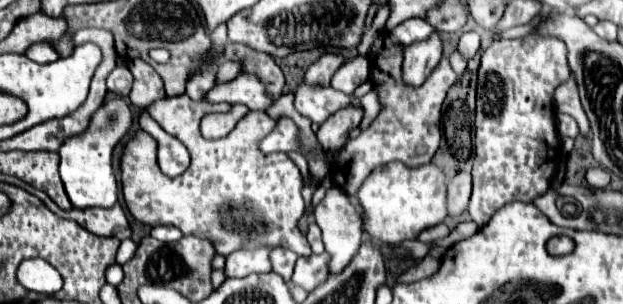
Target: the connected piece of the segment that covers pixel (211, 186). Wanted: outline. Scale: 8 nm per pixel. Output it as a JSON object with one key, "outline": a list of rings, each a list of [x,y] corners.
{"outline":[[[187,95],[163,97],[155,101],[155,121],[187,147],[187,151],[191,153],[191,165],[183,175],[175,179],[163,175],[155,159],[155,139],[149,133],[139,131],[135,139],[131,139],[129,145],[125,147],[123,159],[121,159],[123,195],[125,195],[131,215],[137,221],[151,225],[151,227],[175,225],[177,229],[181,229],[183,235],[209,239],[215,251],[223,257],[247,245],[261,245],[261,243],[263,247],[285,247],[285,249],[295,251],[297,255],[309,257],[311,247],[299,229],[299,219],[305,213],[305,205],[301,197],[303,179],[301,179],[299,167],[285,153],[265,155],[257,149],[257,143],[261,141],[261,137],[269,135],[271,129],[275,129],[277,121],[271,119],[265,111],[249,111],[227,137],[217,139],[217,141],[205,139],[199,131],[201,119],[209,113],[227,113],[227,111],[231,111],[229,103],[197,103],[197,101],[191,101]]]}

